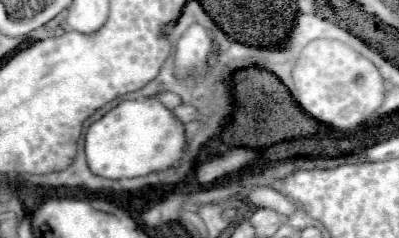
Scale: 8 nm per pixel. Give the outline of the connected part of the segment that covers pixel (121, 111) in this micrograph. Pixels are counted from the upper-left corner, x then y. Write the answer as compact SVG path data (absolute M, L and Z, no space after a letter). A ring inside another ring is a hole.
M153 96L119 102L101 120L93 122L85 136L85 154L87 154L89 168L95 174L99 174L103 178L111 178L111 180L137 178L137 176L147 176L151 172L173 168L179 162L183 148L185 148L185 128L181 126L181 122L177 122L177 118L173 118L173 112L169 108L165 108Z

